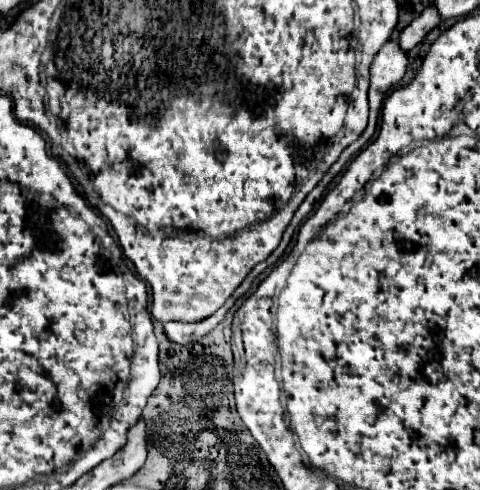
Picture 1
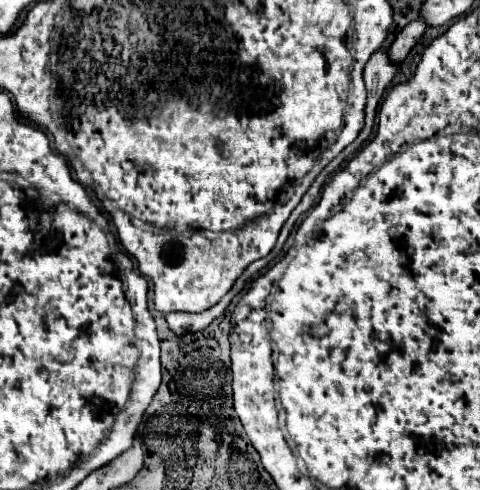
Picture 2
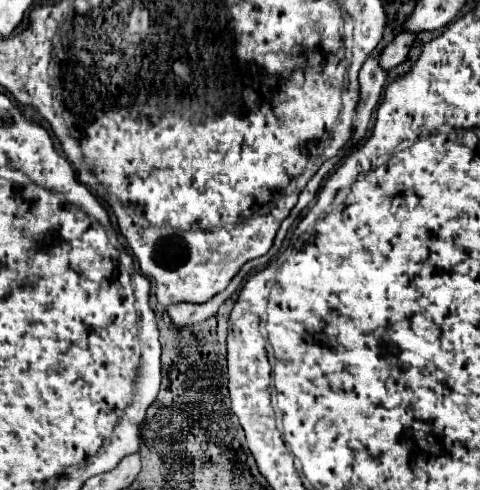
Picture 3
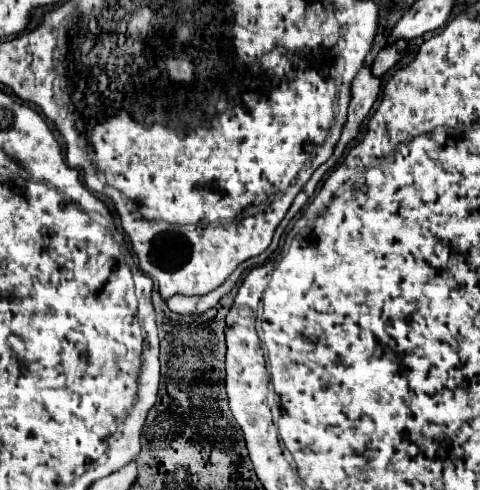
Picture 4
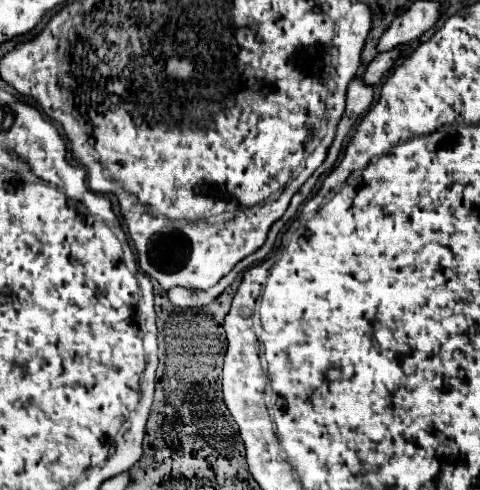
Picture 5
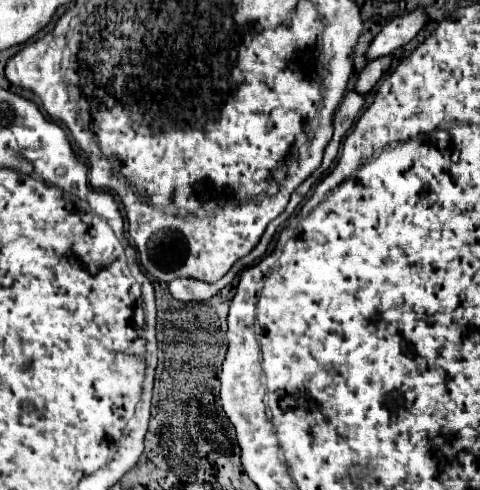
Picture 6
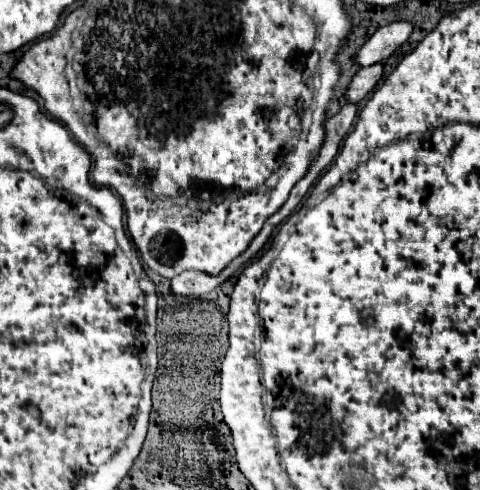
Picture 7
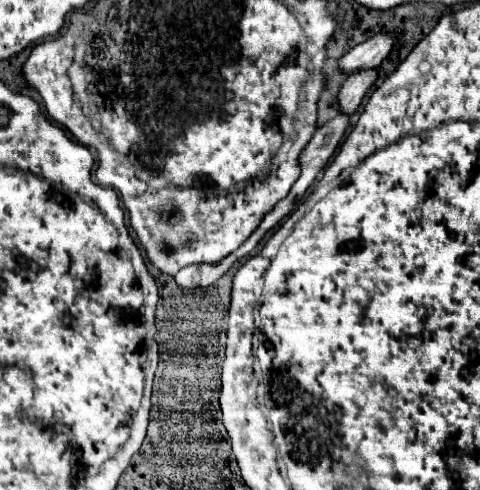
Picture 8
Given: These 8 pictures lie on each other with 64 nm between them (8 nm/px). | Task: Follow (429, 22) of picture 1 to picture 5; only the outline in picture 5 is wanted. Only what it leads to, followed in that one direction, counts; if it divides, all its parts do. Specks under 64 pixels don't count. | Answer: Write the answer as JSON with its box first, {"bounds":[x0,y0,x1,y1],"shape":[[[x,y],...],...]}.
{"bounds":[362,48,398,86],"shape":[[[394,48],[394,50],[390,50],[390,52],[380,52],[380,54],[376,54],[376,58],[368,64],[368,68],[366,68],[366,72],[364,72],[364,76],[362,76],[362,82],[366,84],[366,86],[376,86],[378,82],[380,82],[380,78],[392,68],[392,64],[394,64],[394,60],[398,58],[398,50]]]}

